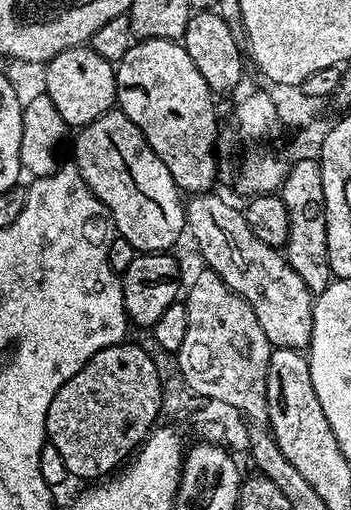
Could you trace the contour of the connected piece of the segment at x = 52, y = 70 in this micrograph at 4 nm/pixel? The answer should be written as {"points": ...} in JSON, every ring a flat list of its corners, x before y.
{"points":[[78,45,68,51,60,51,45,66,44,91,56,103,56,111,66,120,67,126,81,127,100,119,116,105,118,88,114,82,115,66,86,45]]}

